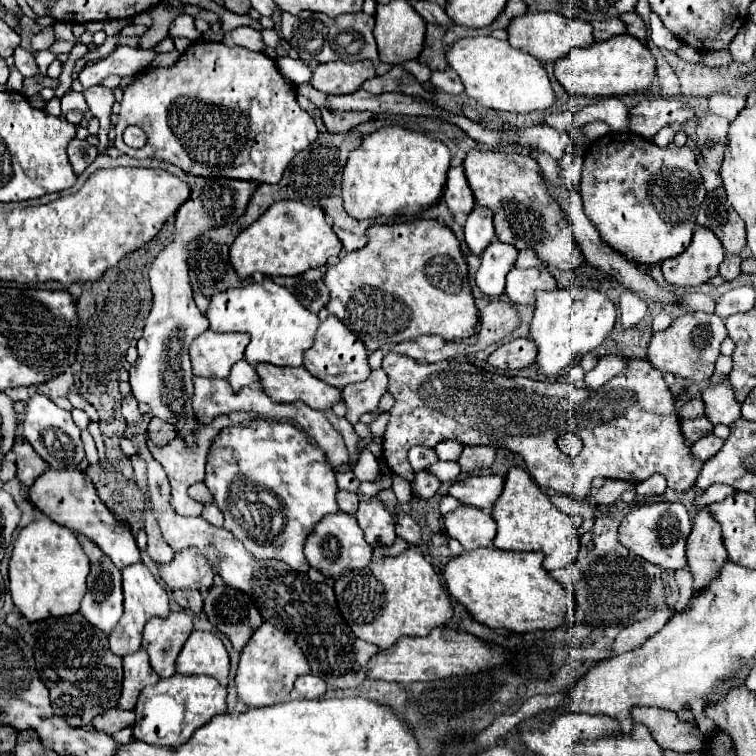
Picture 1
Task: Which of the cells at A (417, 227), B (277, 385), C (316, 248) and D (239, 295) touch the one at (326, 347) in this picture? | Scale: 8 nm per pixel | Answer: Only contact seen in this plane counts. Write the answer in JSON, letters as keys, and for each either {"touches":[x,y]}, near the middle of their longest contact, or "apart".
{"A":{"touches":[350,330]},"B":{"touches":[320,378]},"C":"apart","D":{"touches":[313,344]}}

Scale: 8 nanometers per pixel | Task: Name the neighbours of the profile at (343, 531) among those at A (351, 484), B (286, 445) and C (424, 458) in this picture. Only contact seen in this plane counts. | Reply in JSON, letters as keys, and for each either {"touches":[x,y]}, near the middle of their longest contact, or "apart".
{"A":"apart","B":{"touches":[310,532]},"C":"apart"}

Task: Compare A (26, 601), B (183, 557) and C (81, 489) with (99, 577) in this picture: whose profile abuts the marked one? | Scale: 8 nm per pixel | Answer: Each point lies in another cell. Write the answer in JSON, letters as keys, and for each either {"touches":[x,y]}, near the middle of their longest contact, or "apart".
{"A":{"touches":[86,587]},"B":"apart","C":{"touches":[111,561]}}

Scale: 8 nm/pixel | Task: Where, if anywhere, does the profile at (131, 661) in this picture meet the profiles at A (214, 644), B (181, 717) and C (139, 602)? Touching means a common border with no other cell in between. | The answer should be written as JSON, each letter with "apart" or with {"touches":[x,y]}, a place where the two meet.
{"A":"apart","B":{"touches":[141,691]},"C":{"touches":[131,653]}}

